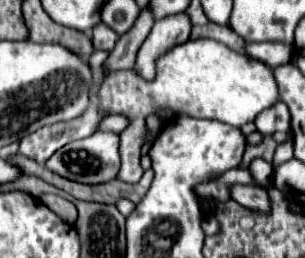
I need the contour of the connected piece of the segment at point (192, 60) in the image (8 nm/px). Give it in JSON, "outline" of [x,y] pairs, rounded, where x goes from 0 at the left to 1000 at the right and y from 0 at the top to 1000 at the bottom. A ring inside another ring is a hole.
{"outline":[[[698,151],[613,159],[600,174],[580,174],[567,198],[548,198],[515,244],[515,306],[502,322],[475,322],[475,314],[449,306],[449,291],[436,291],[436,275],[377,275],[370,291],[357,291],[338,314],[338,329],[325,345],[325,399],[331,399],[338,430],[397,438],[397,446],[423,453],[423,492],[390,523],[397,531],[390,694],[410,709],[449,709],[469,678],[469,647],[456,624],[462,624],[462,539],[469,539],[475,500],[482,500],[475,453],[502,446],[521,415],[528,422],[567,422],[574,446],[607,438],[607,446],[666,453],[666,461],[711,461],[725,477],[744,477],[744,484],[790,500],[797,484],[830,477],[856,430],[895,415],[915,384],[921,384],[921,368],[915,368],[902,291],[875,252],[862,252],[856,236],[816,229],[810,213],[790,213],[777,198],[757,198],[751,182],[738,182],[731,167],[698,159]]]}

